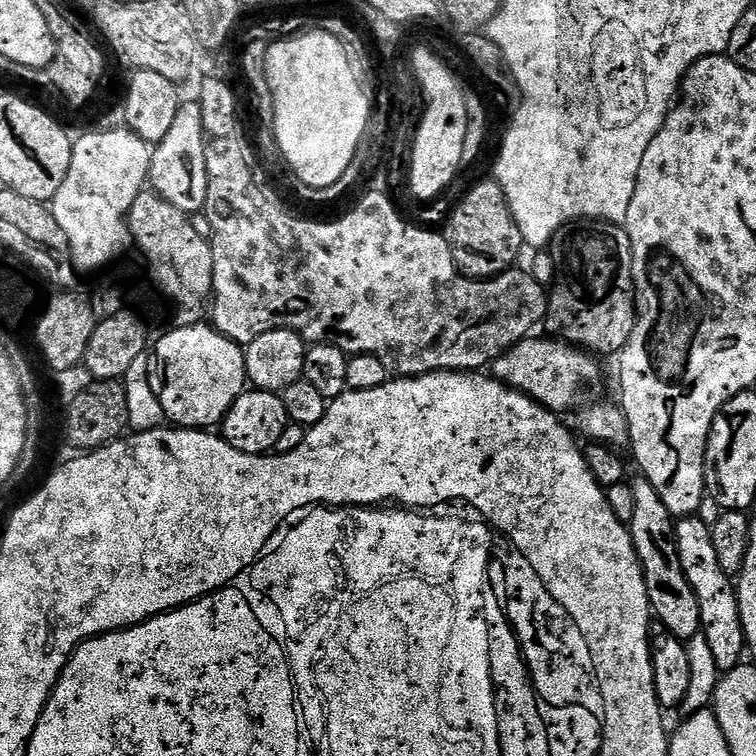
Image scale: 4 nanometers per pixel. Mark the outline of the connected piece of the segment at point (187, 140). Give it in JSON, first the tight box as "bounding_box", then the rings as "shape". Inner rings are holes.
{"bounding_box":[148,103,208,214],"shape":[[[181,103],[173,126],[167,131],[166,136],[152,148],[148,179],[151,191],[166,198],[166,202],[178,206],[178,210],[189,214],[203,213],[208,189],[208,175],[206,174],[204,119],[199,103]]]}

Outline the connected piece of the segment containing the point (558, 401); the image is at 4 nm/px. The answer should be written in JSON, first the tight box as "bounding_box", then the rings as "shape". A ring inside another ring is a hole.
{"bounding_box":[490,338,600,414],"shape":[[[559,338],[536,339],[523,340],[509,352],[503,352],[490,365],[491,375],[508,387],[524,392],[531,400],[537,400],[542,407],[564,414],[571,406],[572,399],[583,390],[584,384],[592,384],[599,378],[600,368],[591,360],[593,357],[579,347]]]}

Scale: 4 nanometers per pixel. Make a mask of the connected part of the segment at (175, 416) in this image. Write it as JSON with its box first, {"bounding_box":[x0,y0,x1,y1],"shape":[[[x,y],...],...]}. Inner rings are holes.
{"bounding_box":[154,322,246,429],"shape":[[[204,322],[171,331],[154,344],[154,384],[165,417],[182,428],[215,429],[215,424],[223,425],[230,406],[246,391],[244,348]]]}

